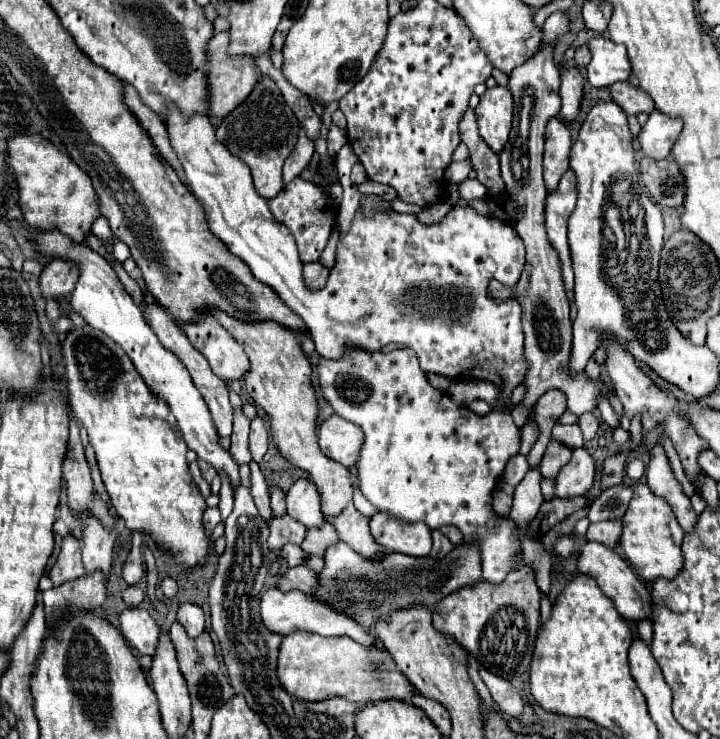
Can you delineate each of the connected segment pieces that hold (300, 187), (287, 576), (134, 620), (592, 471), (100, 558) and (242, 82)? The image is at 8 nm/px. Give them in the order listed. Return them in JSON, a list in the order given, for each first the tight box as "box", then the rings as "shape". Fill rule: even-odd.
[{"box":[268,178,338,264],"shape":[[[294,178],[286,188],[282,188],[274,198],[268,200],[268,206],[270,206],[270,212],[282,224],[286,224],[294,234],[302,262],[304,264],[316,262],[330,238],[330,232],[338,214],[338,206],[330,200],[330,196],[320,186],[306,182],[302,178]]]},{"box":[278,566,318,592],"shape":[[[308,566],[288,568],[282,576],[278,576],[278,588],[284,592],[302,590],[302,592],[316,592],[318,590],[318,574]]]},{"box":[120,608,160,656],"shape":[[[128,608],[120,616],[120,632],[140,654],[154,656],[160,638],[160,626],[154,616],[142,608]]]},{"box":[556,448,596,498],"shape":[[[576,448],[572,452],[570,462],[556,478],[556,496],[558,498],[572,498],[586,494],[596,476],[596,462],[586,448]]]},{"box":[82,518,118,574],"shape":[[[96,518],[84,520],[84,536],[82,536],[82,564],[86,574],[102,572],[110,574],[110,560],[114,554],[114,544],[118,540],[118,526],[114,530],[106,530]]]},{"box":[208,32,260,118],"shape":[[[220,32],[214,34],[214,38],[208,42],[208,60],[210,60],[210,112],[218,118],[228,116],[238,104],[242,104],[254,86],[260,80],[260,72],[250,56],[228,56],[228,44],[230,44],[230,34]]]}]

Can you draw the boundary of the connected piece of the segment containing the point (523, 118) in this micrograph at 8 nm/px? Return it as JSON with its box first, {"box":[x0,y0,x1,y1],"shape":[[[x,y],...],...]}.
{"box":[500,12,612,426],"shape":[[[554,12],[544,22],[544,44],[522,66],[514,68],[510,76],[510,92],[514,96],[514,120],[510,138],[500,152],[500,166],[502,166],[502,180],[506,184],[508,194],[514,194],[518,200],[518,222],[514,224],[514,230],[524,240],[526,246],[526,268],[522,272],[522,278],[516,284],[518,302],[522,306],[522,326],[526,334],[526,360],[528,360],[528,374],[524,378],[524,384],[528,386],[528,392],[518,404],[518,408],[512,410],[512,418],[518,426],[526,424],[526,414],[530,406],[536,404],[536,400],[550,388],[558,388],[567,396],[567,409],[574,414],[584,414],[590,410],[596,410],[598,398],[610,398],[612,388],[602,378],[588,378],[586,372],[572,372],[570,370],[570,352],[572,352],[572,320],[568,312],[568,298],[562,286],[560,276],[560,264],[558,254],[550,246],[544,230],[542,220],[542,200],[546,198],[546,186],[542,180],[542,146],[544,146],[544,126],[546,122],[558,114],[560,110],[560,98],[558,98],[558,86],[560,86],[560,72],[554,62],[554,48],[562,34],[570,30],[570,18],[564,12]]]}

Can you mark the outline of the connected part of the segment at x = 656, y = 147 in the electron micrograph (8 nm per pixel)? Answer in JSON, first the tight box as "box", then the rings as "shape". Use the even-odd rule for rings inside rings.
{"box":[640,110,682,160],"shape":[[[654,110],[640,132],[640,146],[642,152],[654,160],[662,160],[670,154],[678,134],[682,130],[680,118],[670,118],[660,110]]]}

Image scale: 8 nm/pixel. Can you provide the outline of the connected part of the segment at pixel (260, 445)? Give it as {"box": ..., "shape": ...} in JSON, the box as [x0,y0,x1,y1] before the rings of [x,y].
{"box":[248,416,268,464],"shape":[[[256,416],[252,420],[248,448],[250,448],[250,454],[252,454],[254,462],[260,464],[262,458],[264,458],[264,454],[266,454],[266,450],[268,450],[268,428],[266,428],[264,418],[260,418],[260,416]]]}

